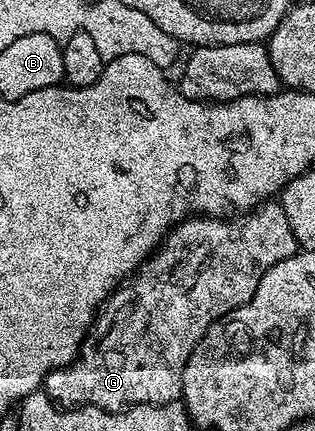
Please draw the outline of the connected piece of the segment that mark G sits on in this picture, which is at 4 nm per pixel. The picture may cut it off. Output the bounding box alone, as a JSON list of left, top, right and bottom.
[42,202,299,412]

